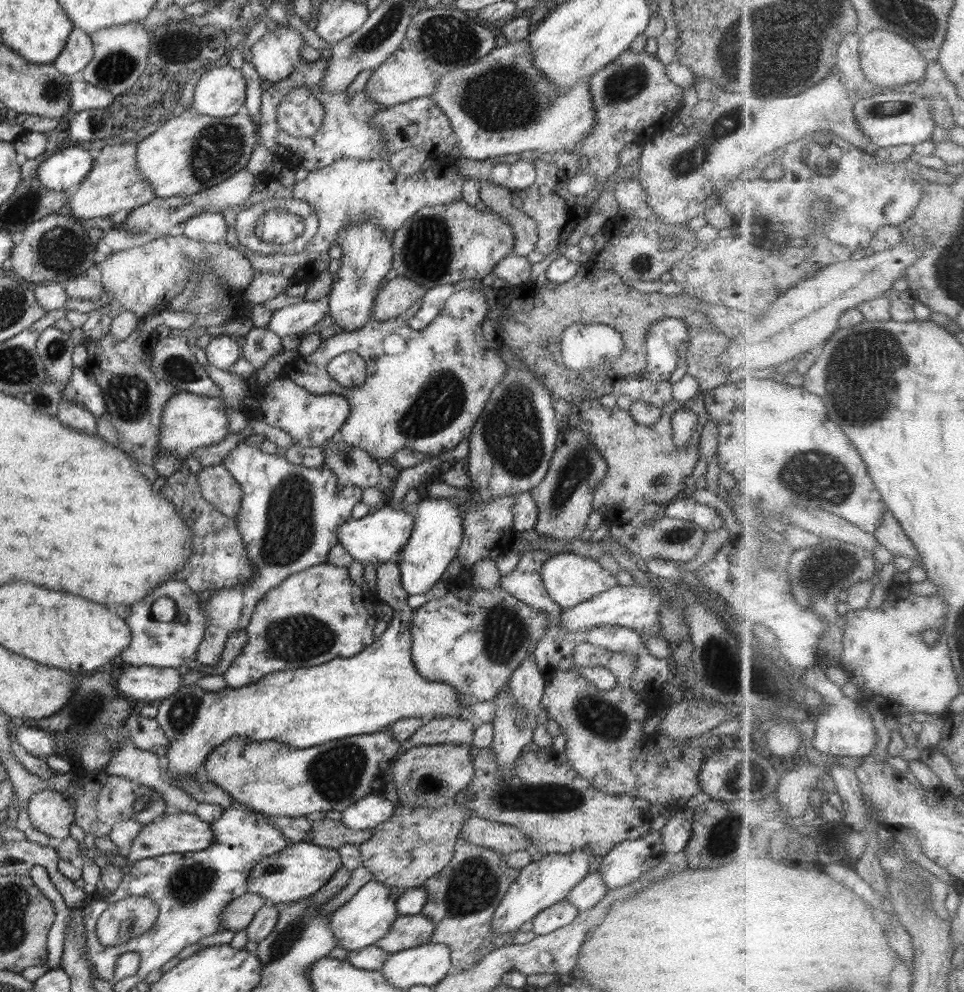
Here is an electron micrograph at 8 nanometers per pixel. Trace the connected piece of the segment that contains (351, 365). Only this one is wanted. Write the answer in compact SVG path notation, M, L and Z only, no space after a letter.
M342 352L332 358L326 371L338 385L348 389L366 383L367 364L357 352Z

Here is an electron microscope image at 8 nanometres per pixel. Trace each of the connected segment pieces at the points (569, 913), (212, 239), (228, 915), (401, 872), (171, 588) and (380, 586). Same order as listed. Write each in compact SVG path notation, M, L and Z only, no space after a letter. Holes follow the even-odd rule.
M566 899L553 904L550 908L545 908L540 914L533 918L534 934L545 935L567 924L570 924L580 913L574 905Z
M197 214L183 222L183 236L204 243L223 243L227 241L231 231L222 214Z
M246 891L242 896L230 901L224 909L221 930L231 930L238 932L245 930L254 918L255 912L268 904L268 901L260 895Z
M447 801L438 808L428 809L400 805L395 808L394 814L387 821L373 828L372 836L359 846L363 866L373 873L374 879L390 887L402 890L412 888L412 886L422 887L422 882L425 882L428 877L438 874L452 860L463 822L470 817L474 817L473 810L453 801Z
M170 580L170 582L164 582L160 588L156 588L154 592L150 592L150 596L144 596L142 600L138 600L138 603L132 605L130 608L132 614L125 620L130 627L132 640L130 646L120 654L123 664L175 669L186 666L195 671L202 670L206 675L223 675L234 657L242 652L242 648L246 648L248 635L246 635L244 628L235 630L228 637L224 652L214 666L199 663L196 651L204 640L204 636L206 636L205 628L207 627L208 617L206 617L206 611L204 611L204 602L201 602L197 595L184 582ZM164 597L172 598L178 606L178 616L172 622L160 622L154 619L152 612L150 612L154 600Z
M395 560L377 565L376 594L380 601L393 609L393 618L387 624L385 632L366 650L357 656L348 658L336 657L318 666L293 668L289 671L276 671L260 680L248 683L240 688L223 688L218 692L208 692L197 684L184 685L164 700L156 704L158 714L155 720L169 738L168 778L170 782L176 777L195 777L201 772L206 757L232 737L244 737L250 741L275 740L292 748L310 748L324 744L329 740L347 736L372 734L389 728L398 720L420 718L420 720L436 720L436 718L460 718L468 716L466 706L470 698L462 696L455 688L445 682L426 680L420 676L413 665L412 640L410 623L413 609L406 604L409 597L402 584L400 572Z

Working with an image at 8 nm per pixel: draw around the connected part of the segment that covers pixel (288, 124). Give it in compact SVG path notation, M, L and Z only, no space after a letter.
M305 86L293 88L276 111L278 128L296 138L314 136L322 126L323 117L322 103Z

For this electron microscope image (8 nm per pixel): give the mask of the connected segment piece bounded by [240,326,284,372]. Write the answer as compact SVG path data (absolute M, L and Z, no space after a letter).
M253 326L240 342L243 344L242 357L255 366L255 372L263 368L274 354L284 349L280 336L268 327Z

